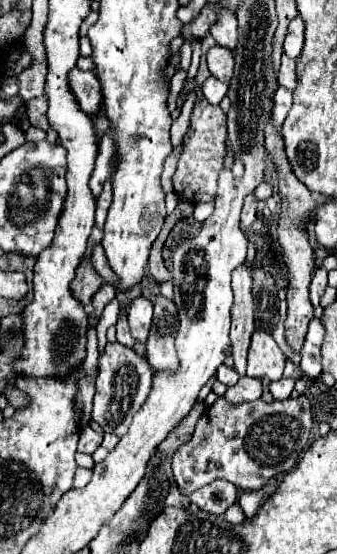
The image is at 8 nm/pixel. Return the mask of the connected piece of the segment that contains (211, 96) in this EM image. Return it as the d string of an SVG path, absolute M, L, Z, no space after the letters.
M208 77L204 81L204 85L202 85L202 93L204 93L206 101L212 103L212 105L218 105L224 99L226 91L228 91L228 85L224 85L222 81L218 81L216 77Z

